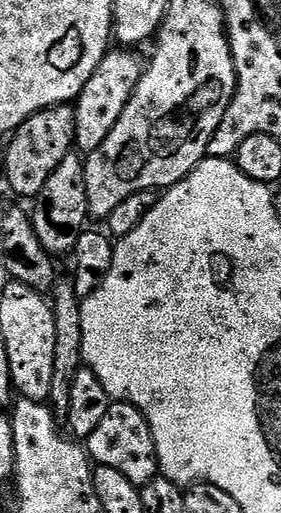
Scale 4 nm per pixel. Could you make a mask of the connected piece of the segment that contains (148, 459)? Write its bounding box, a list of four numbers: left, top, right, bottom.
[87,402,159,487]

